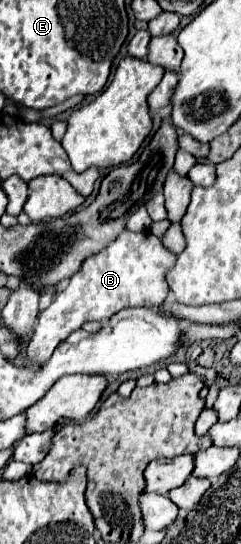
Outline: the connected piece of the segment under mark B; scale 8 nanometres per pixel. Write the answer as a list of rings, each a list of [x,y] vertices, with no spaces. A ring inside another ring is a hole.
[[[122,231],[120,237],[114,239],[104,251],[88,257],[82,269],[70,279],[68,287],[58,291],[50,307],[38,313],[36,335],[28,345],[30,363],[48,363],[56,345],[72,331],[80,329],[86,321],[108,321],[116,311],[120,311],[120,307],[162,305],[170,291],[166,273],[172,269],[172,263],[176,263],[176,257],[178,255],[150,231]]]

